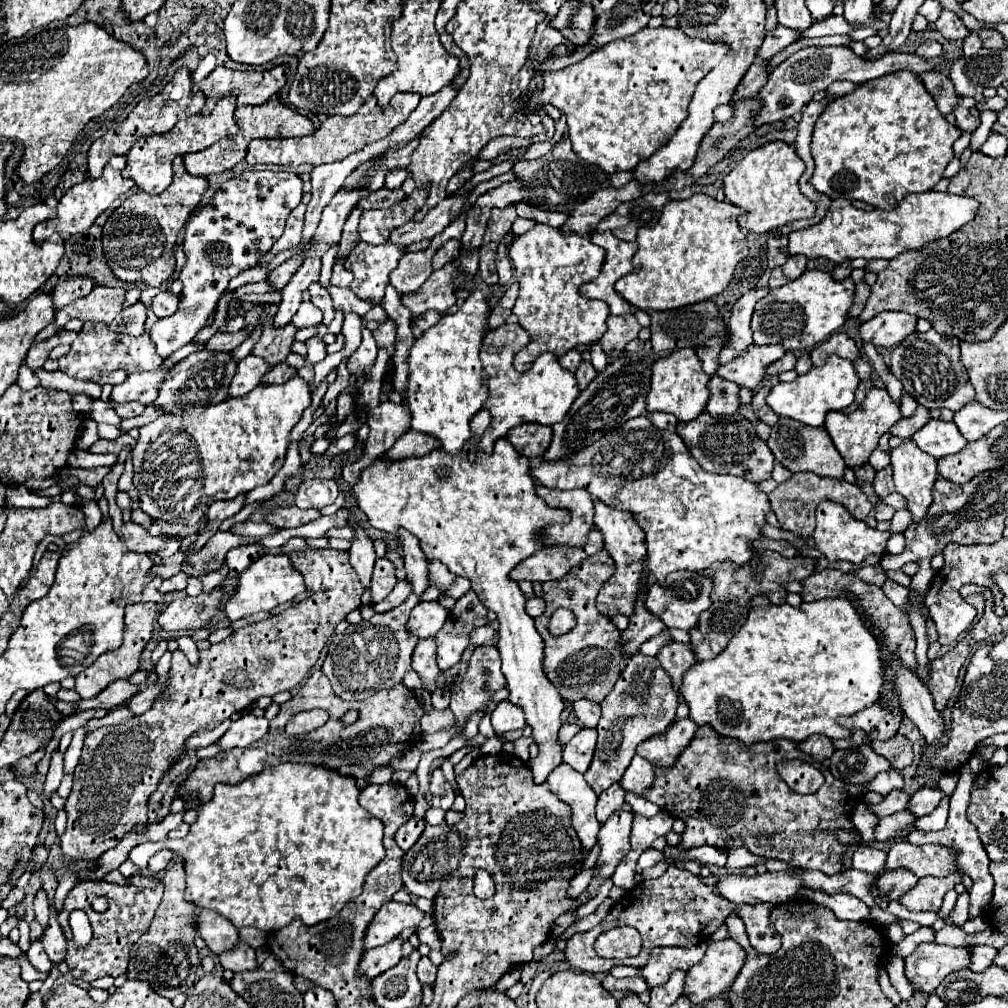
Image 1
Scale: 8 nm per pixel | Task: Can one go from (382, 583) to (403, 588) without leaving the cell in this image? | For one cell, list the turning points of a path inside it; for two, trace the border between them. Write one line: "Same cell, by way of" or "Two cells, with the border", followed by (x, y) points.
Two cells, with the border (374, 603), (379, 603), (381, 602), (381, 600), (384, 600), (393, 591), (393, 588), (397, 585), (398, 582)

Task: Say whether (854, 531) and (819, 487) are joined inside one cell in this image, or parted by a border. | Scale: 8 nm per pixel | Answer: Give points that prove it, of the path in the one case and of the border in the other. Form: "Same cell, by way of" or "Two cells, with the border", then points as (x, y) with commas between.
Two cells, with the border (812, 536), (816, 528), (817, 506), (827, 500), (841, 503), (849, 511), (849, 514), (853, 515), (853, 518), (865, 521)

